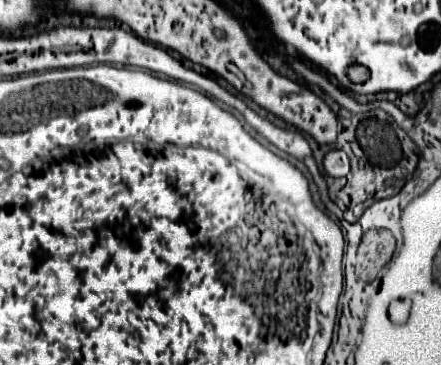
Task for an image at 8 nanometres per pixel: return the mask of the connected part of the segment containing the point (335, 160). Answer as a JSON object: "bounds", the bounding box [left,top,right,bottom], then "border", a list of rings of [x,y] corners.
{"bounds":[323,149,349,177],"border":[[[331,149],[325,159],[323,159],[323,165],[325,165],[325,171],[331,175],[331,177],[343,177],[349,173],[349,157],[345,151],[341,149]]]}

